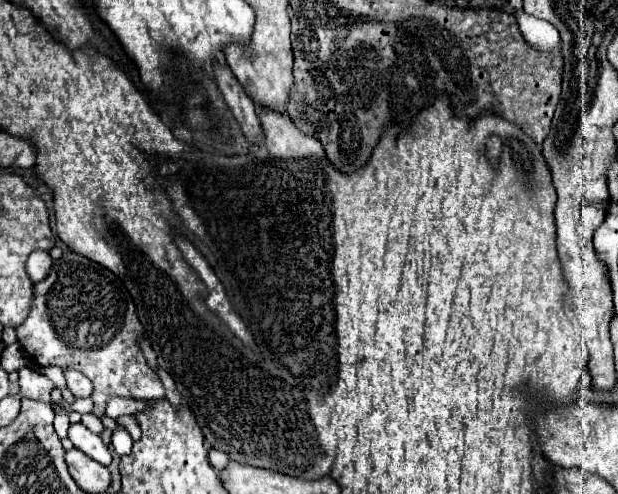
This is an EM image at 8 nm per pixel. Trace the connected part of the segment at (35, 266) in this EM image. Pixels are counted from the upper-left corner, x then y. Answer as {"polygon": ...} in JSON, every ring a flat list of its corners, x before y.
{"polygon":[[35,251,35,253,31,253,29,259,27,259,27,273,29,273,31,281,33,281,33,283,43,281,43,279,49,275,51,265,53,265,53,261,51,261,49,253,45,253,45,251]]}

